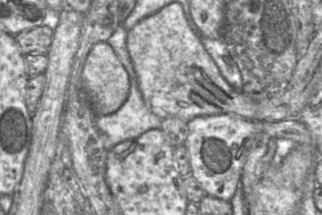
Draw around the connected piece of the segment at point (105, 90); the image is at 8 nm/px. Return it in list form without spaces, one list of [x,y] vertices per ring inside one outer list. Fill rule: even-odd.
[[[107,42],[91,48],[82,70],[82,89],[97,115],[112,114],[126,101],[129,76]]]

